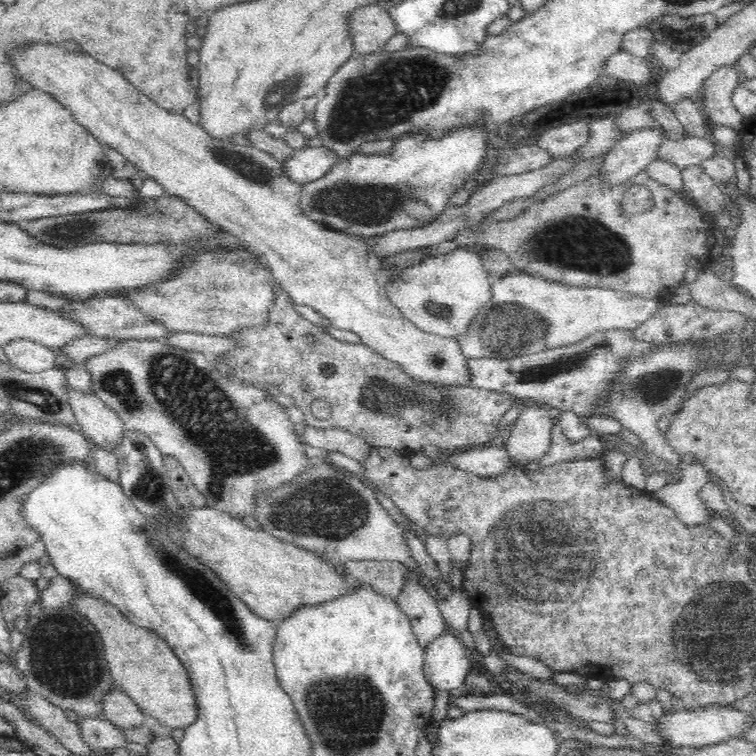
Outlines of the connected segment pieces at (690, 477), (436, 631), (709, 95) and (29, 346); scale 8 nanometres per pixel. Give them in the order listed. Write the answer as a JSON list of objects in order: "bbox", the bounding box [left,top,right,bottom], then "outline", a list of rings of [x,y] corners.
[{"bbox":[652,454,714,526],"outline":[[[692,454],[681,456],[678,468],[682,472],[680,481],[662,486],[652,493],[652,497],[674,510],[676,517],[686,526],[706,525],[714,514],[702,504],[699,491],[711,482],[708,472]]]},{"bbox":[396,568,448,649],"outline":[[[406,568],[406,571],[408,571],[408,574],[406,574],[404,585],[401,587],[402,592],[398,594],[396,603],[398,608],[409,618],[418,644],[424,649],[426,646],[430,646],[432,640],[442,636],[448,626],[444,622],[433,591],[420,583],[422,574],[415,574],[409,568]]]},{"bbox":[702,66,744,131],"outline":[[[722,66],[706,78],[702,86],[704,115],[714,125],[727,126],[740,131],[744,118],[734,107],[732,94],[737,89],[742,78],[734,68]]]},{"bbox":[3,339,57,373],"outline":[[[28,339],[8,342],[3,346],[3,350],[9,360],[8,363],[24,372],[40,373],[57,367],[55,349]]]}]

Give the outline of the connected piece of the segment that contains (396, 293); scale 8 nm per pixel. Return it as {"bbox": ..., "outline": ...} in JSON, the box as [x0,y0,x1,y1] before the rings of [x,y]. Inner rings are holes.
{"bbox":[386,248,493,341],"outline":[[[458,248],[450,254],[430,256],[416,266],[402,269],[398,276],[394,276],[394,280],[386,284],[386,293],[394,306],[397,306],[420,330],[458,341],[458,336],[468,330],[474,316],[492,298],[492,281],[493,277],[485,269],[477,249]]]}

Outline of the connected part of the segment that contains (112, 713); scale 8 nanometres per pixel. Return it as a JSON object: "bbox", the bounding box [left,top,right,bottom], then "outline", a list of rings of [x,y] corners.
{"bbox":[102,686,146,728],"outline":[[[115,686],[104,696],[102,712],[106,720],[113,722],[119,728],[136,728],[143,724],[146,716],[141,708],[125,692]]]}

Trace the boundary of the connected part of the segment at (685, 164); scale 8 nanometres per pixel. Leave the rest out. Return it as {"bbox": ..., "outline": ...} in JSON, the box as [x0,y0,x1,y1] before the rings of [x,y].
{"bbox":[656,136,717,171],"outline":[[[688,136],[684,140],[670,140],[665,137],[660,144],[656,159],[670,161],[680,171],[691,170],[694,165],[700,165],[704,160],[712,158],[717,154],[714,143],[707,138],[696,138]]]}

